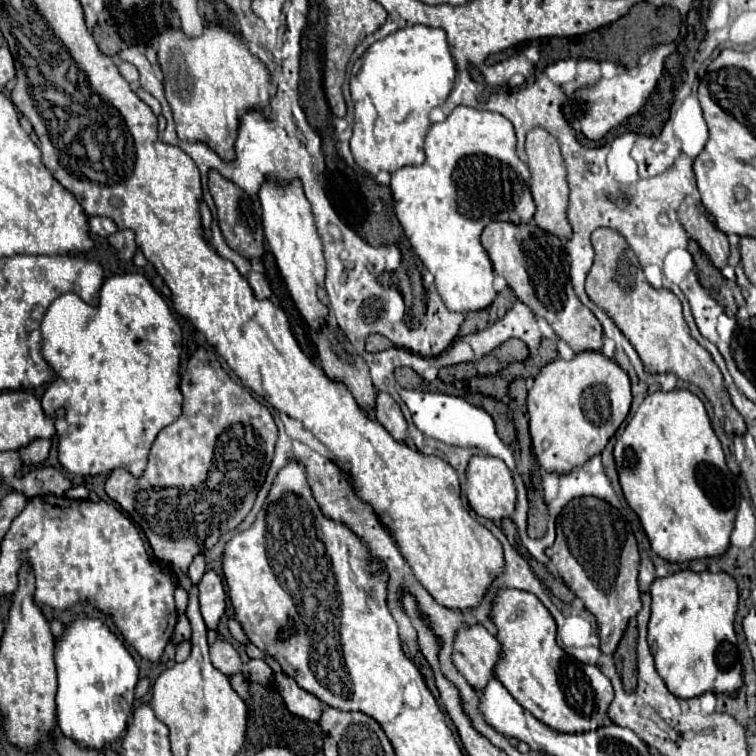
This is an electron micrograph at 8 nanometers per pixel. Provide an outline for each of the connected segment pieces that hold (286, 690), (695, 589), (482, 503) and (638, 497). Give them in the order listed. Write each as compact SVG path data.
M275 674L275 686L281 692L287 708L291 714L299 718L307 718L311 722L317 722L323 712L323 704L309 692L305 692L297 682L285 674Z
M683 570L665 578L657 578L651 584L651 620L649 620L649 648L655 658L655 668L667 690L677 698L697 698L705 692L731 694L737 696L737 690L743 686L743 672L737 652L737 640L733 632L733 622L737 614L737 582L725 572L701 572Z
M473 456L467 468L467 488L465 488L469 506L475 510L477 516L499 522L503 518L509 518L515 510L515 484L509 468L505 466L503 460L493 458L493 456Z
M659 390L647 396L615 444L615 466L623 496L639 516L651 550L659 558L667 562L687 562L727 552L735 514L739 510L737 478L729 472L721 442L711 428L703 402L695 394L689 390Z

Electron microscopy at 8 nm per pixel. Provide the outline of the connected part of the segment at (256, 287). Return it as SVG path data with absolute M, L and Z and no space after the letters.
M251 270L251 272L247 274L247 280L249 280L249 284L251 284L251 288L253 288L253 292L255 292L257 298L269 298L269 296L271 296L269 282L263 274Z

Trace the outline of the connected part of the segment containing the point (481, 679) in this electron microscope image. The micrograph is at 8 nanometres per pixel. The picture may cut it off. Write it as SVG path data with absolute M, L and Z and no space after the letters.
M483 624L457 630L453 642L453 664L473 688L481 690L489 678L493 678L499 654L499 642L485 630Z

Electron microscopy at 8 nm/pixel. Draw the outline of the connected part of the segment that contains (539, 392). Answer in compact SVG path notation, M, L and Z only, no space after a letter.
M581 352L573 360L559 358L543 366L527 396L529 432L539 466L551 474L565 474L601 454L609 438L627 418L629 406L629 376L601 352Z

